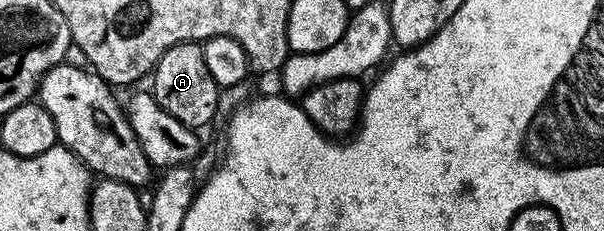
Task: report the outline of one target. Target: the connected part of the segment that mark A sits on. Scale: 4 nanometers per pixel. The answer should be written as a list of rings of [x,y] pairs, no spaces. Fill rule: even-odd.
[[[178,43],[157,61],[153,72],[155,103],[190,129],[203,127],[219,111],[221,88],[213,81],[205,65],[202,43]]]

